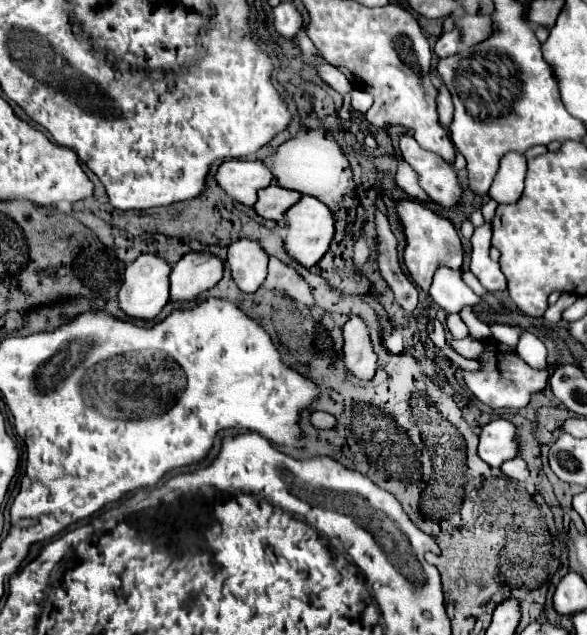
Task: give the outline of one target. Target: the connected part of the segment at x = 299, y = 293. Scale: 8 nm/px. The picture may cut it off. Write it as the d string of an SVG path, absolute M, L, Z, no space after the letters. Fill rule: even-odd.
M274 257L268 263L268 277L264 281L264 289L282 293L282 295L294 299L296 303L304 303L306 307L314 305L308 283L294 269L286 267L284 263L280 263Z

